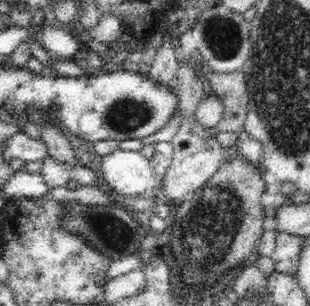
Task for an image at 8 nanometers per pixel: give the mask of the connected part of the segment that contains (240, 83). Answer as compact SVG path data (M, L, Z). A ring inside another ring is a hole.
M206 70L206 77L211 85L211 93L217 95L223 105L223 120L215 127L215 132L235 132L244 130L247 104L247 81L242 71L218 73Z

